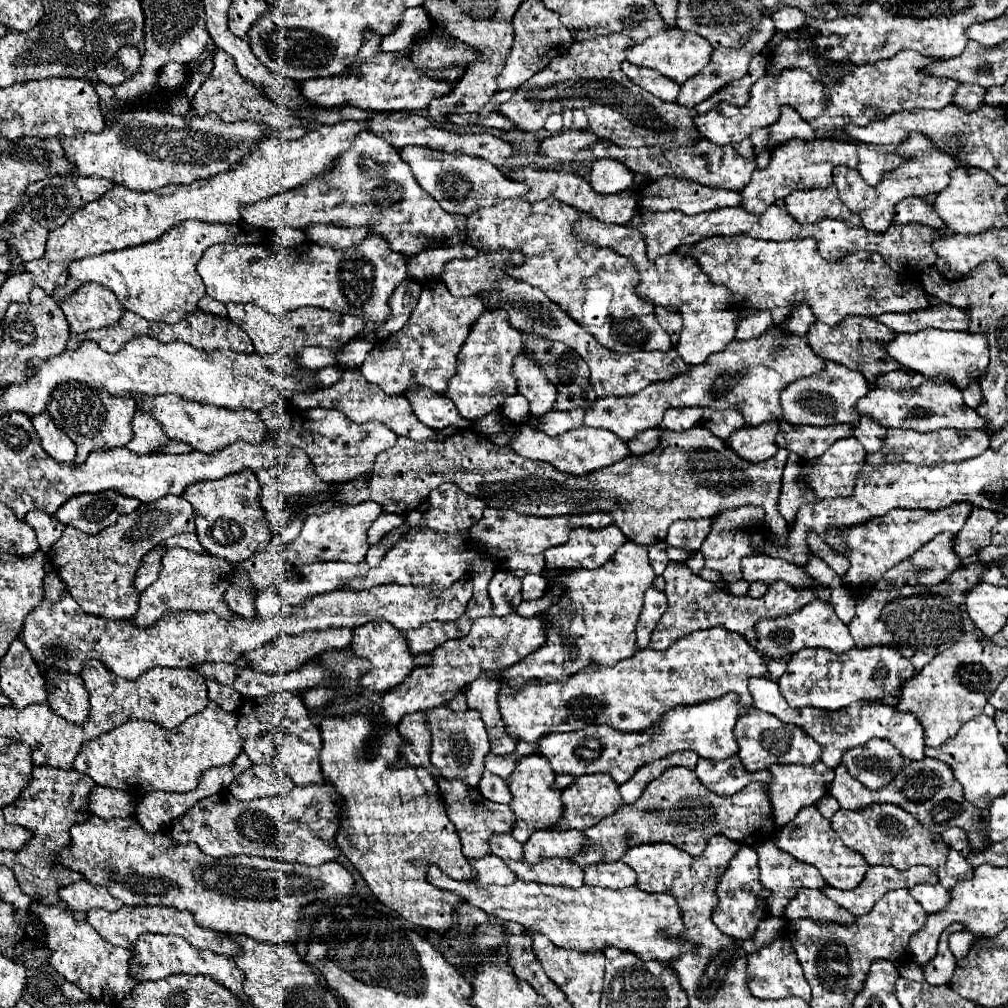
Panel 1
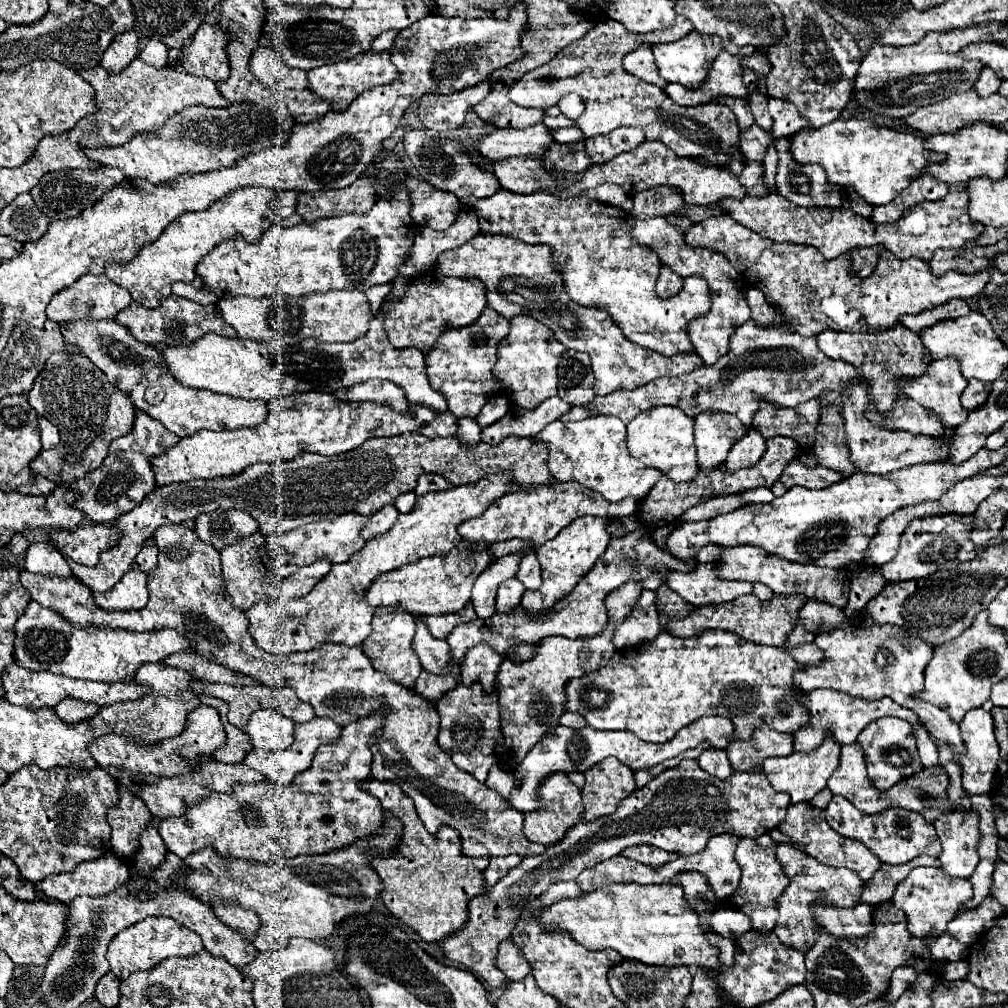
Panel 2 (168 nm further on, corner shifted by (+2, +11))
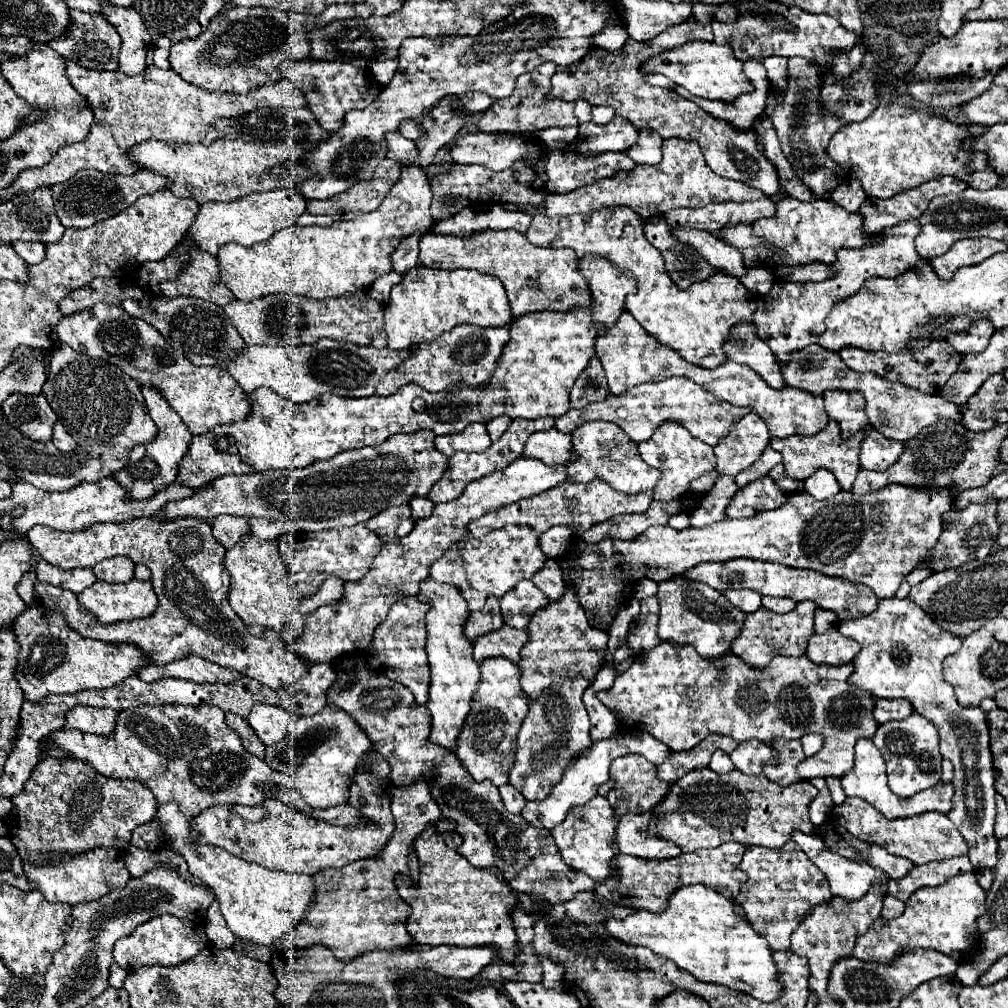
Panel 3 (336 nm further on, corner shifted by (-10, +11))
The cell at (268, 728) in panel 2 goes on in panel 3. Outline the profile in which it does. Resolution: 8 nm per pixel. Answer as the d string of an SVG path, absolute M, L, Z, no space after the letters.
M255 704L251 708L251 714L247 716L247 722L257 732L261 742L265 746L271 746L287 736L287 728L295 724L295 716L271 704Z

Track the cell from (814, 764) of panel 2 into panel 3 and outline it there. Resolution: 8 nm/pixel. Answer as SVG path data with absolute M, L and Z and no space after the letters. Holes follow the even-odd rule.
M661 642L661 644L655 646L651 652L639 654L639 656L633 660L633 664L631 664L623 674L619 674L619 676L615 678L615 686L613 686L613 688L603 690L603 692L597 692L595 696L603 702L603 706L605 706L609 712L615 714L615 718L617 718L619 722L631 726L633 716L635 716L635 722L633 722L635 728L653 734L657 740L661 740L663 744L667 744L667 746L669 746L671 750L675 750L675 752L691 750L691 748L693 748L695 744L699 744L707 734L713 734L713 732L715 732L715 734L729 736L729 738L733 738L733 740L737 740L737 742L755 738L755 740L759 740L759 742L771 744L773 740L779 740L779 738L783 738L783 740L797 740L797 738L801 738L803 732L799 732L799 728L795 728L795 724L807 724L805 728L811 728L811 730L827 730L827 732L823 734L823 740L825 740L827 748L825 748L825 744L823 744L823 748L821 748L815 756L805 758L805 760L799 762L797 772L799 772L801 780L811 780L811 778L815 777L841 778L845 772L851 770L851 764L853 764L853 746L855 746L855 742L857 742L859 738L871 738L871 736L875 734L875 730L877 730L877 722L871 718L871 710L873 710L873 704L875 704L871 692L865 692L865 690L861 690L861 688L857 688L857 686L853 686L853 684L849 684L849 682L845 680L845 678L849 678L849 674L853 672L851 664L843 664L843 666L831 668L831 666L827 666L827 664L813 664L807 656L799 656L799 658L795 658L795 656L773 656L773 660L767 664L765 670L757 670L757 668L751 668L745 660L739 660L739 656L735 656L735 654L727 654L727 656L723 656L723 660L717 660L717 662L721 662L721 668L715 666L715 660L703 660L703 656L699 656L699 654L695 652L695 648L691 648L691 644L679 646L679 644L671 644L671 642ZM843 730L855 730L855 738L849 736L849 734L845 734Z

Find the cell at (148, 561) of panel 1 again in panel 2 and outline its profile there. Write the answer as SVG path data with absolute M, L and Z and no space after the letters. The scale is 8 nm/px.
M129 570L121 578L123 582L117 582L109 592L99 594L91 592L95 604L101 610L113 612L113 610L141 610L147 604L147 576L145 572Z

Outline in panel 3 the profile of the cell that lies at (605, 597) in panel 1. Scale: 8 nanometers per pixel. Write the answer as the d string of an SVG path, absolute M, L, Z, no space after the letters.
M575 676L571 680L555 682L551 688L543 690L539 698L529 702L529 714L517 734L515 764L509 772L509 782L527 800L543 800L549 794L551 784L561 778L567 762L591 746L589 716L581 702L587 688L589 680L585 676Z

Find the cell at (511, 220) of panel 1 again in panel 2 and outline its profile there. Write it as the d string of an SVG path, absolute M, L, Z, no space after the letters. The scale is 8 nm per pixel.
M499 190L487 200L479 200L475 210L481 232L505 234L527 244L549 244L555 252L555 260L563 264L569 296L583 306L607 310L627 340L663 356L695 352L695 346L687 336L687 324L705 316L711 308L707 280L701 276L687 276L683 290L677 296L659 298L655 282L659 278L661 262L651 248L633 240L631 228L635 218L629 212L589 196L559 200L557 194L547 190L527 196Z

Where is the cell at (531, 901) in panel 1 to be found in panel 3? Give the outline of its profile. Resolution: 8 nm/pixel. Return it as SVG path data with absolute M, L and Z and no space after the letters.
M703 884L671 892L663 912L639 908L625 918L607 918L605 926L615 940L627 946L651 948L651 952L675 962L679 970L685 970L699 980L747 992L761 1002L771 1002L781 994L767 940L761 938L743 916L733 912L731 900Z

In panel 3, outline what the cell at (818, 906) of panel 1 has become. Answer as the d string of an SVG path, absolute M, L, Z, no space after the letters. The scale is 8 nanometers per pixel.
M975 872L963 876L951 876L945 884L937 888L919 888L909 900L905 912L895 920L877 918L869 932L859 936L853 956L859 960L889 964L897 954L915 948L933 948L953 956L961 962L967 948L979 946L979 934L975 920L985 912L985 890L977 882Z

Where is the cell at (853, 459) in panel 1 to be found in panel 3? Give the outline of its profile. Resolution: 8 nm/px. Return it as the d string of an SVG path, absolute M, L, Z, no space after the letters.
M823 392L825 410L831 420L835 420L841 428L841 436L853 436L865 424L869 424L863 408L865 400L859 392Z

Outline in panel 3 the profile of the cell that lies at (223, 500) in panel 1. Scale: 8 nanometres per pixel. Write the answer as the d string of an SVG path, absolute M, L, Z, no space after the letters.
M217 516L213 522L213 536L225 548L231 548L239 538L249 534L249 518L241 516Z

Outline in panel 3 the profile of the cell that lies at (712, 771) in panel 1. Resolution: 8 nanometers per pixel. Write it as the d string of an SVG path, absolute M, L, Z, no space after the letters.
M719 750L719 752L715 752L715 754L713 754L709 768L711 768L713 772L717 772L717 774L727 774L727 772L731 772L735 766L733 766L733 762L731 762L729 754L727 754L727 752L723 752L723 750Z

